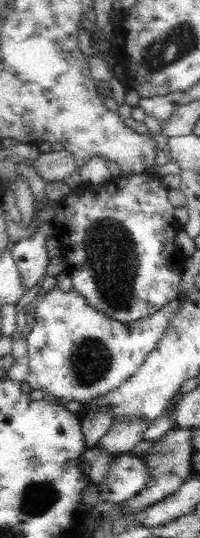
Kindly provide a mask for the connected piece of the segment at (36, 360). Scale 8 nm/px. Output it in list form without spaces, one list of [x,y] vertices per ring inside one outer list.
[[[58,287],[53,288],[44,298],[37,300],[36,322],[25,338],[28,344],[27,385],[31,390],[43,390],[45,394],[53,395],[60,401],[72,400],[84,404],[120,388],[130,380],[137,369],[140,369],[145,357],[162,339],[178,307],[180,307],[180,297],[169,301],[148,317],[126,323],[114,320],[94,309],[94,306],[90,306],[86,298],[74,288],[66,292]]]

